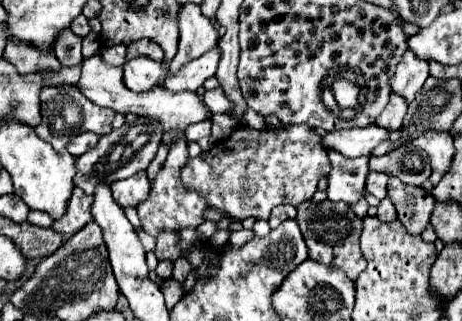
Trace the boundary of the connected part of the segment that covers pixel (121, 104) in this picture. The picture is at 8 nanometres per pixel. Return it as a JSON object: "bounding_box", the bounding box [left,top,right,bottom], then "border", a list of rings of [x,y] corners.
{"bounding_box":[79,55,213,133],"border":[[[93,55],[89,59],[85,59],[83,69],[81,69],[81,83],[79,83],[81,91],[85,97],[89,97],[89,101],[101,105],[101,107],[109,107],[117,113],[135,113],[139,117],[147,117],[157,121],[163,127],[163,133],[171,131],[171,129],[185,129],[191,123],[199,123],[205,119],[211,119],[213,113],[209,107],[205,107],[203,99],[193,93],[193,91],[181,91],[177,95],[169,95],[169,91],[161,89],[161,87],[153,87],[145,93],[135,93],[129,87],[125,87],[123,83],[123,69],[121,67],[109,67],[101,61],[99,55]]]}

